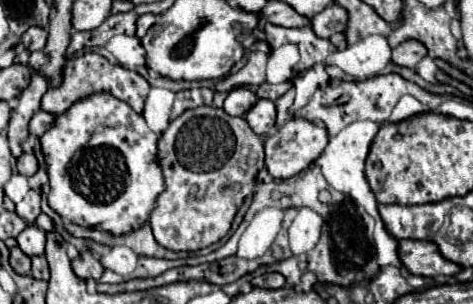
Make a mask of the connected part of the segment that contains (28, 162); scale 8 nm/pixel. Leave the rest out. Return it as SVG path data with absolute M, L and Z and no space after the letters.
M23 153L23 155L17 159L17 171L19 171L21 175L31 177L37 169L39 169L39 163L37 163L37 157L35 157L33 153Z

